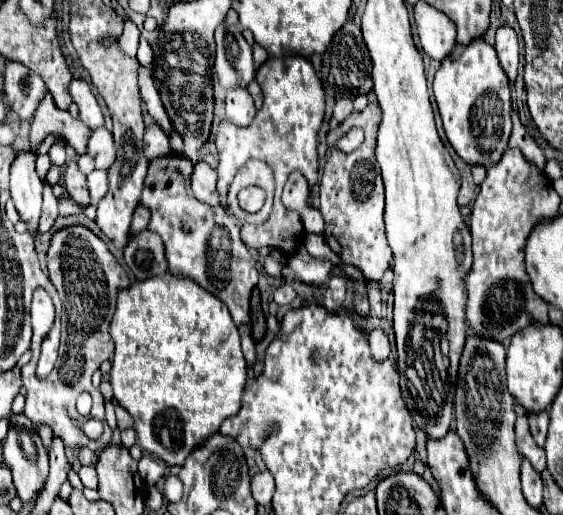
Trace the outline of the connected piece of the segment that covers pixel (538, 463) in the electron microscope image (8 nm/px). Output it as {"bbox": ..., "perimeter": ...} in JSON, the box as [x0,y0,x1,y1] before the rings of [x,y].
{"bbox":[515,405,547,473],"perimeter":[[[517,405],[517,423],[515,423],[515,433],[517,433],[517,447],[519,447],[519,453],[523,457],[527,457],[531,461],[531,465],[541,473],[547,463],[545,463],[545,451],[531,439],[531,433],[529,433],[529,425],[527,425],[527,411]]]}

